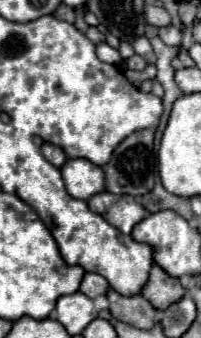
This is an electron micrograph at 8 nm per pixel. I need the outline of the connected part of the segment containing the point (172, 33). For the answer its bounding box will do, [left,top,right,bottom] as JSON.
[160,25,182,47]

